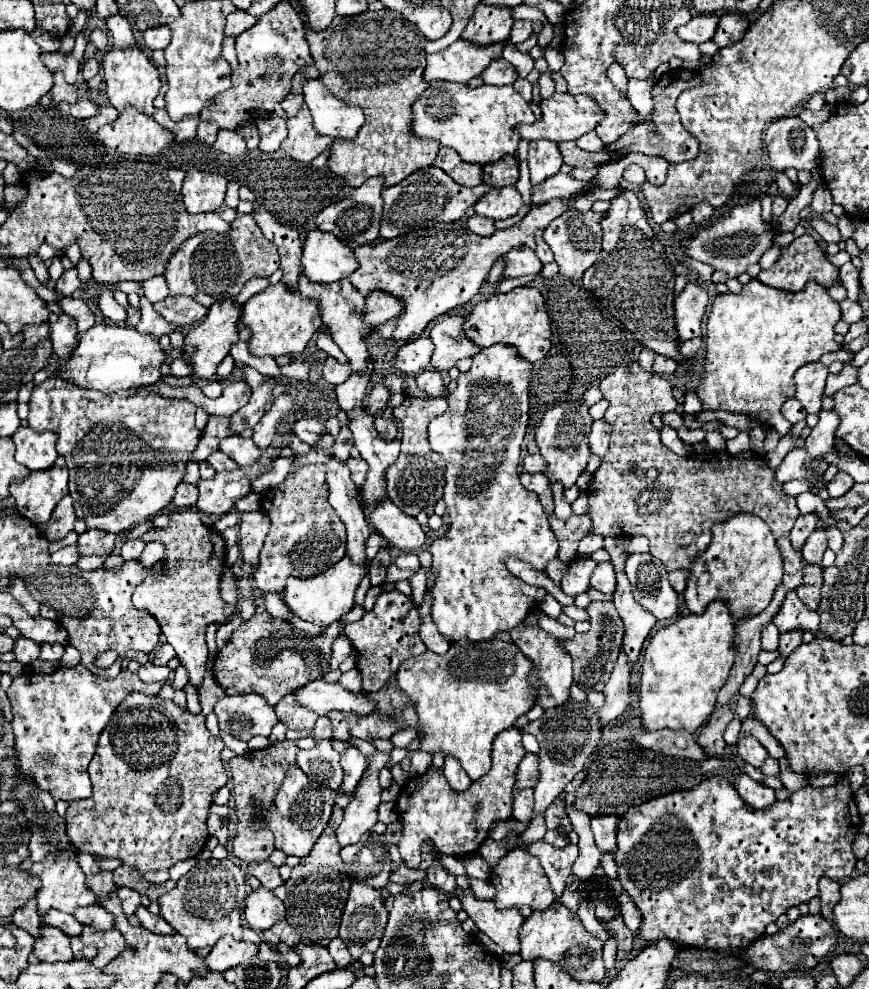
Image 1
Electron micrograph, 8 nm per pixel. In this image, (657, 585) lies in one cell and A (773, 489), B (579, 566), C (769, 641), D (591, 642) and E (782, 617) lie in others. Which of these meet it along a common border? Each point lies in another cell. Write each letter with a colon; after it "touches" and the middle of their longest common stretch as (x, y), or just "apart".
A: touches (660, 561)
B: apart
C: apart
D: apart
E: apart

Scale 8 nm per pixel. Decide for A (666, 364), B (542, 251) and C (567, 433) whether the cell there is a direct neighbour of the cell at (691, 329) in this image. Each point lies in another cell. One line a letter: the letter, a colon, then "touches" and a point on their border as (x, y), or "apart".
A: apart
B: apart
C: apart

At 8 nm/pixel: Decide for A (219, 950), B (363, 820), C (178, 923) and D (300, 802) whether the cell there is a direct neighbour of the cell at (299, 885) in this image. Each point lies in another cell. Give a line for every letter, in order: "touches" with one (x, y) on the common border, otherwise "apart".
A: apart
B: touches (338, 827)
C: apart
D: touches (321, 832)

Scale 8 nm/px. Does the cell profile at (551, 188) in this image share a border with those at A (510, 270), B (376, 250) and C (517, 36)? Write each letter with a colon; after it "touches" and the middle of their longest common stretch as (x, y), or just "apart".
A: apart
B: touches (554, 197)
C: apart

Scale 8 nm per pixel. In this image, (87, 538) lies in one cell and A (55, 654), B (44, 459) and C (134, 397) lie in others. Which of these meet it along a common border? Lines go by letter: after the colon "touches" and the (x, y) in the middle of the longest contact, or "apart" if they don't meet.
A: apart
B: apart
C: touches (102, 531)

